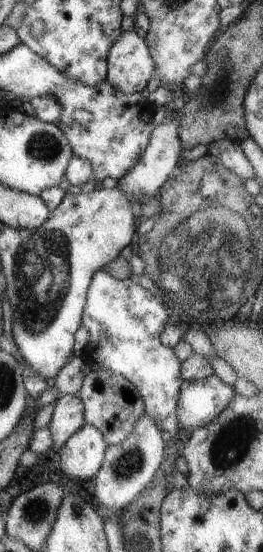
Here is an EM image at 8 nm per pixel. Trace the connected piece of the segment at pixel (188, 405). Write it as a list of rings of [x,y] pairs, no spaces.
[[[216,374],[196,381],[184,380],[180,386],[177,420],[180,429],[193,431],[210,423],[224,411],[237,393]]]

